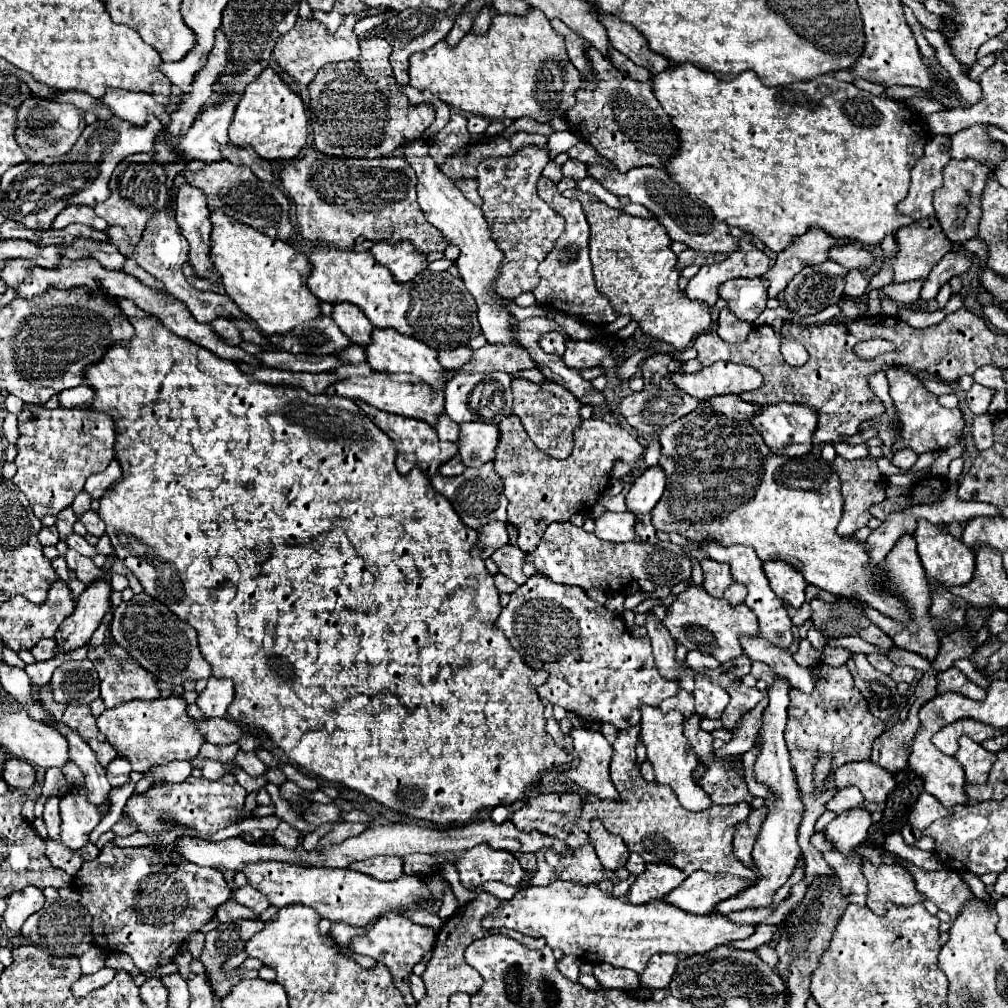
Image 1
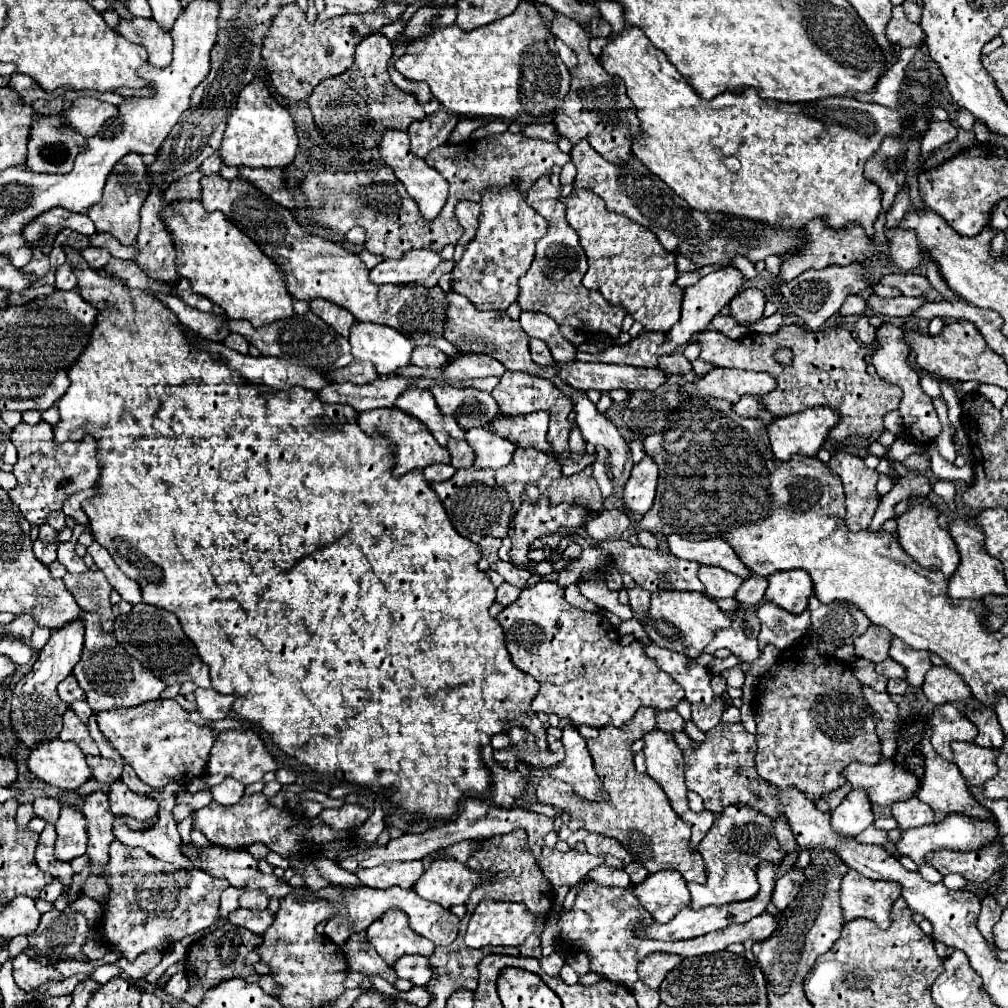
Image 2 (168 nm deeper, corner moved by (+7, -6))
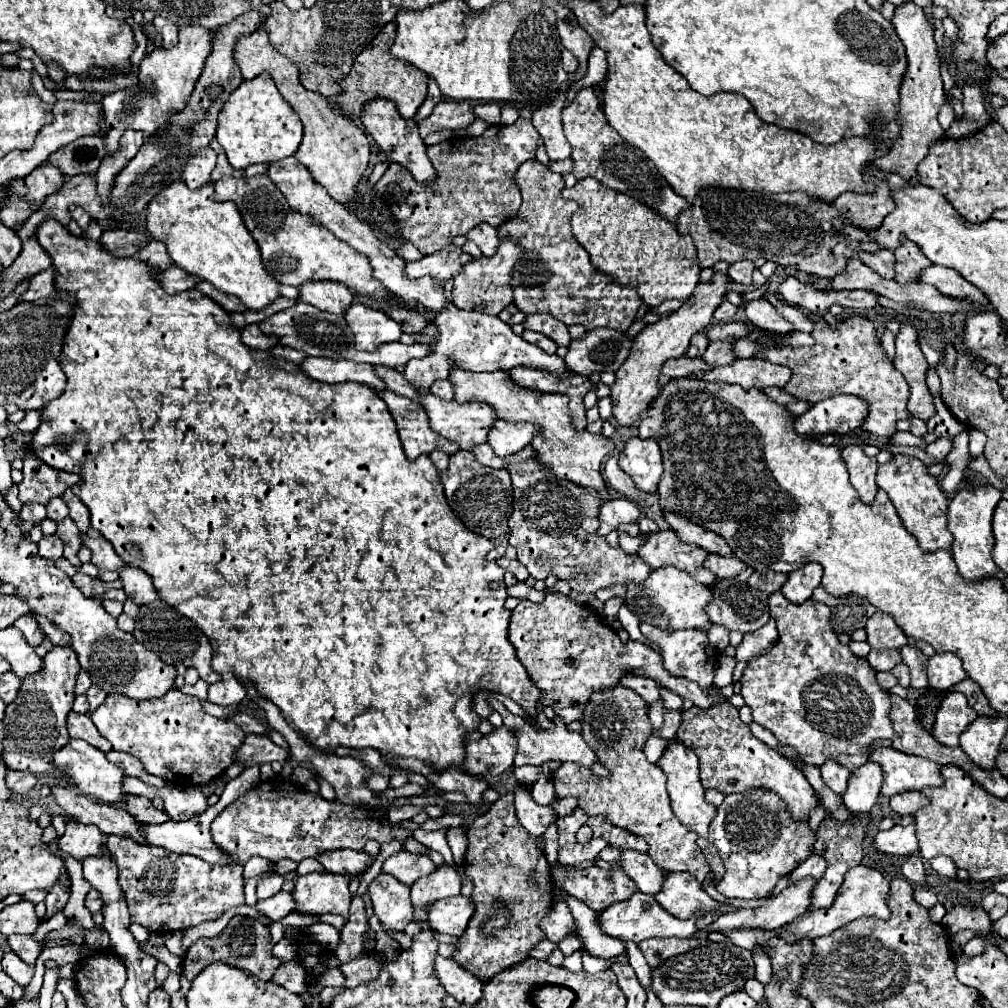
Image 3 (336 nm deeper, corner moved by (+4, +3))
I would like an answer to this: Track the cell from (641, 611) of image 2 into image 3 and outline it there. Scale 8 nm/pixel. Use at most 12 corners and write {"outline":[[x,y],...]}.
{"outline":[[537,459],[511,475],[509,545],[533,579],[579,593],[641,583],[647,567],[597,535],[603,499]]}

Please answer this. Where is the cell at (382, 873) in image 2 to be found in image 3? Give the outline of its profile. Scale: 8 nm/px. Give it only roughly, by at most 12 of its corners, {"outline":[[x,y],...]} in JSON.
{"outline":[[399,851],[383,871],[405,885],[437,869],[427,855]]}

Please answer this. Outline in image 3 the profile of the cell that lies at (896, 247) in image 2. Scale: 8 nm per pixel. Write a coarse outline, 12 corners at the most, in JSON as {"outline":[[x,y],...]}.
{"outline":[[911,241],[895,249],[895,281],[901,285],[919,281],[931,265]]}

